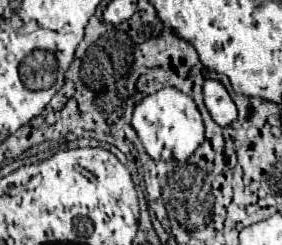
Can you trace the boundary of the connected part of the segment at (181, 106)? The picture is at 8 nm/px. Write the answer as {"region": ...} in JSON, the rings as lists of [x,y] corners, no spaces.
{"region":[[[172,86],[146,96],[134,106],[132,128],[136,130],[144,150],[154,161],[166,161],[171,158],[186,160],[204,142],[204,124],[194,100]]]}

